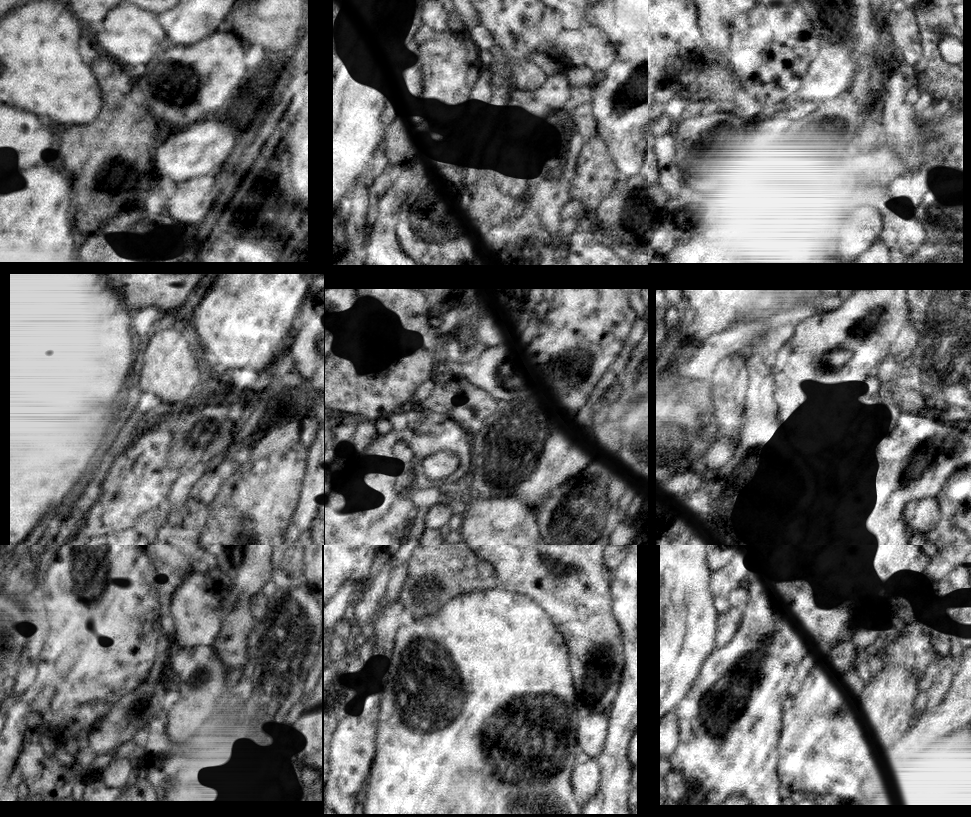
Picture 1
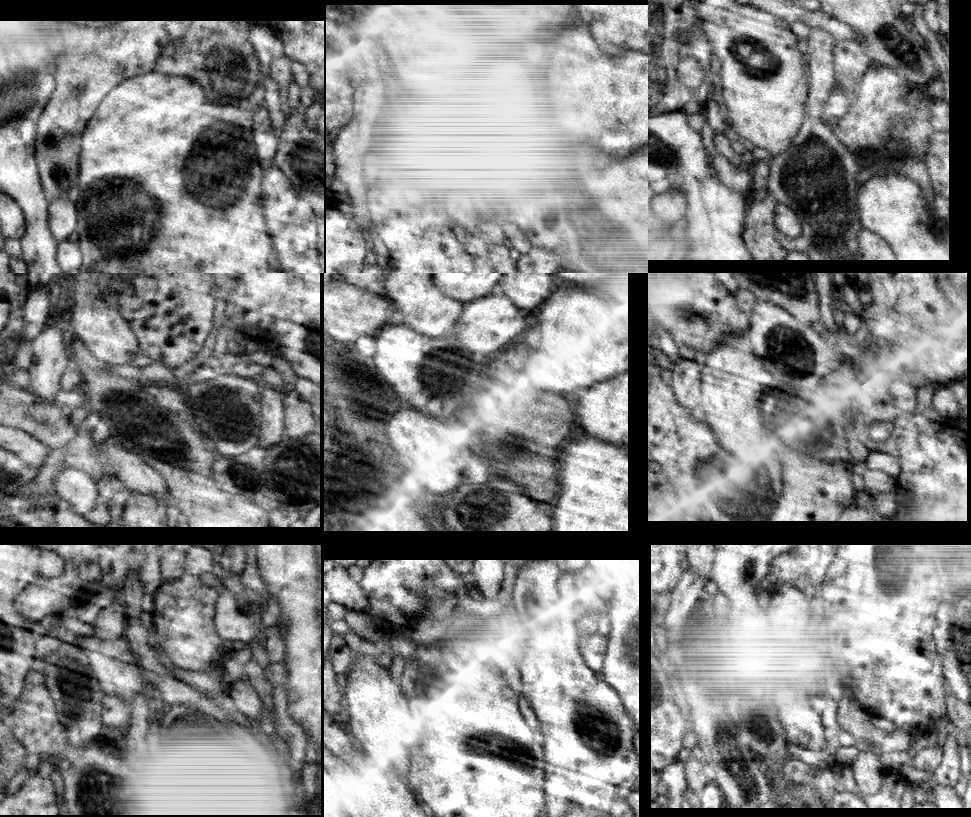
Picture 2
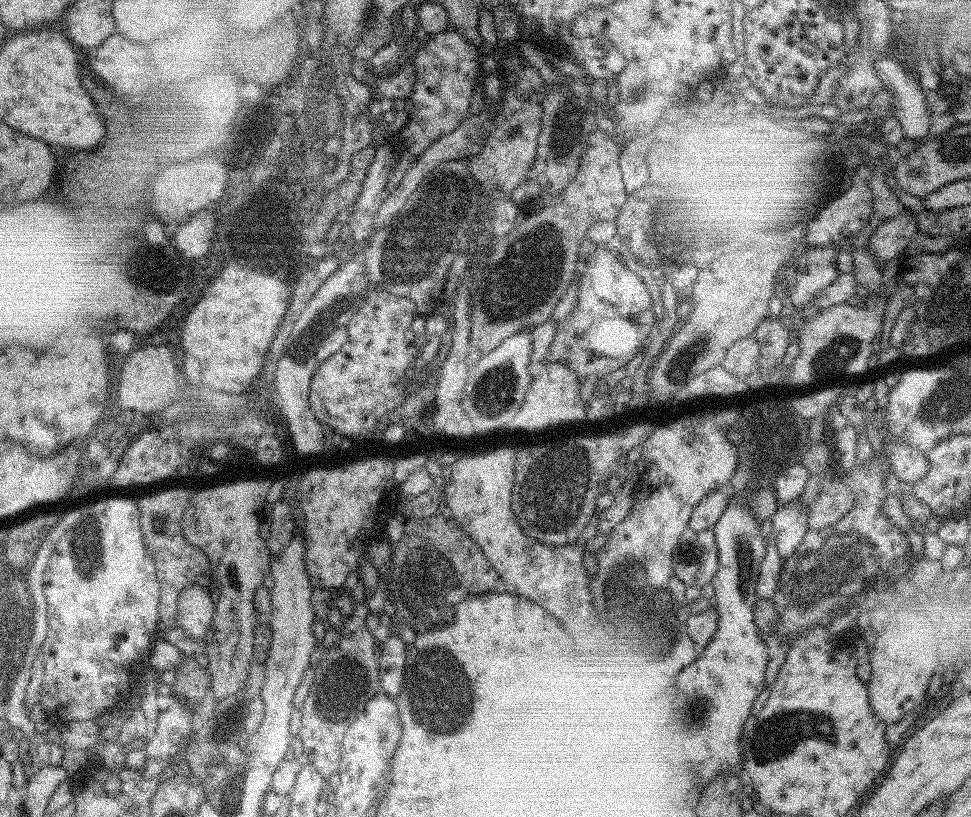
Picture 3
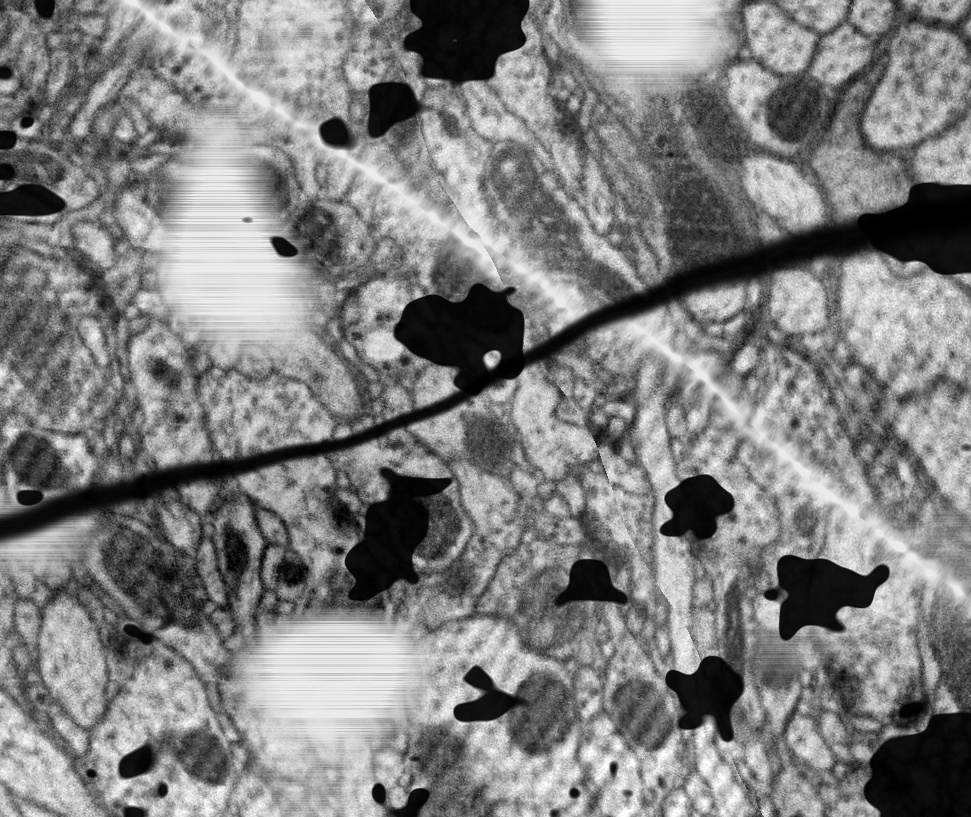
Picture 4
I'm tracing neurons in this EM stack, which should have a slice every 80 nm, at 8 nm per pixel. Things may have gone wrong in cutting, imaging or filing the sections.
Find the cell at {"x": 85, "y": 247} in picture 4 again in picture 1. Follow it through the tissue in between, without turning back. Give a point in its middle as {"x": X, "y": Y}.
{"x": 859, "y": 229}

